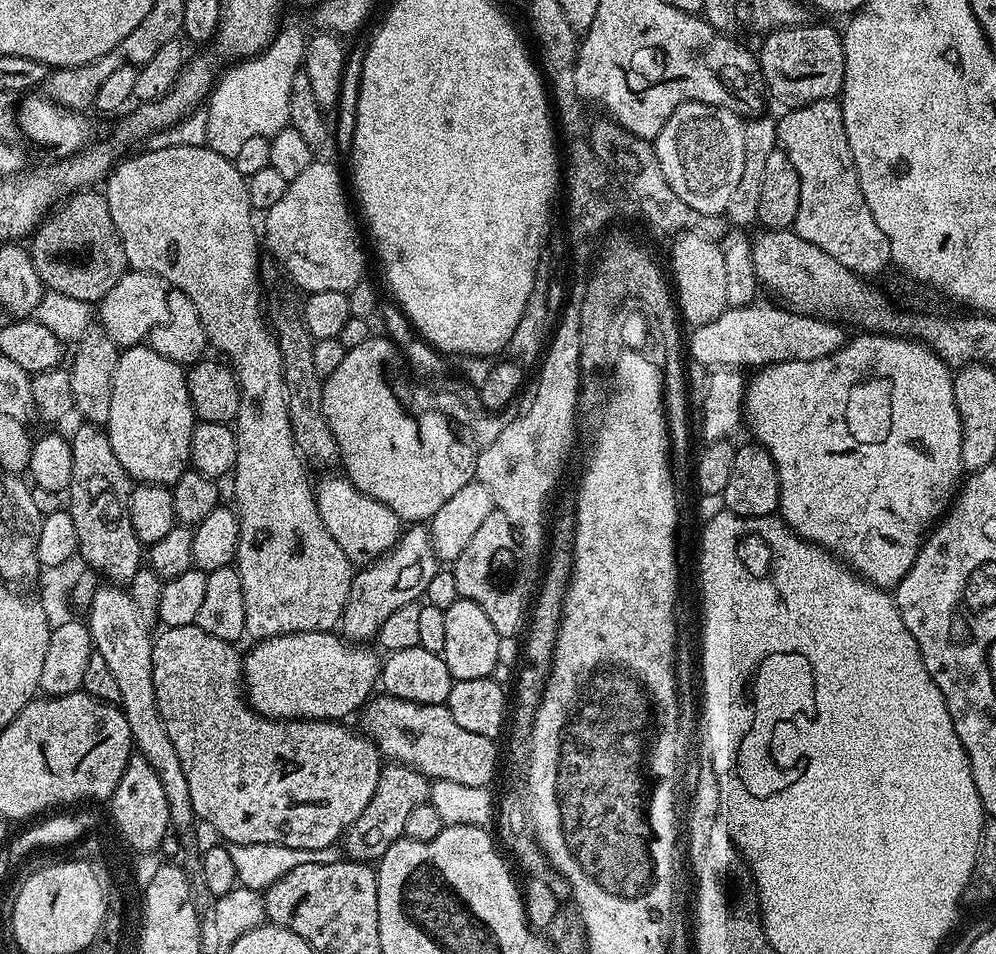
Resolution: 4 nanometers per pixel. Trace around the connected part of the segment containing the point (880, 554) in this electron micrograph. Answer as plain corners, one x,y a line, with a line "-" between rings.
856,334
833,356
817,360
782,360
757,371
744,393
743,415
752,427
755,443
763,446
774,458
780,482
779,515
796,535
827,548
833,556
844,561
857,576
885,590
895,589
906,578
914,558
918,558
922,538
927,537
934,525
947,513
961,483
962,469
962,422
958,406
954,402
953,373
943,360
926,344
902,336

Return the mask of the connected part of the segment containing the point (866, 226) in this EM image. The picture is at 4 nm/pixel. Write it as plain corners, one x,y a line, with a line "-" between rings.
839,99
810,102
801,108
794,108
783,113
776,125
776,138
779,147
794,162
794,170
800,179
800,201
794,230
806,242
826,250
830,258
838,258
842,266
864,278
872,278
875,272
889,267
892,255
890,242
882,230
878,230
878,222
874,222
874,214
870,214
870,206
866,206
866,198
862,194
862,186
858,182
858,174
854,166
854,158
850,150
850,142
846,138
844,115
840,109

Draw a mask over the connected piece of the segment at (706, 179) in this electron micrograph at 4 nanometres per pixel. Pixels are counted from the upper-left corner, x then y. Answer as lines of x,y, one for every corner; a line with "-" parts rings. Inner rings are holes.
686,102
680,104
670,114
670,118
662,126
662,130
654,141
658,162
662,162
662,174
666,174
666,182
670,182
670,190
690,206
690,210
698,210
703,216
723,217
730,201
730,194
741,181
743,162
743,128
745,121
730,110
710,106
702,102

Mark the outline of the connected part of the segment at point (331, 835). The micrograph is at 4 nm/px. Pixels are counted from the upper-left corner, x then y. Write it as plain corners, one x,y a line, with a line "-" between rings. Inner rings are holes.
195,624
164,628
161,636
155,637
152,645
152,678
154,694
158,702
158,710
162,722
166,726
166,734
170,734
170,742
174,742
174,750
178,750
178,762
182,762
182,774
186,774
186,786
190,786
190,802
197,821
205,820
218,835
221,841
228,844
273,843
275,846
297,847
298,850
322,850
335,845
343,837
347,828
358,819
370,806
376,793
378,778
382,767
382,757
373,740
368,739
363,731
355,727
347,728
347,723
331,720
271,720
269,716
258,714
248,703
246,688
242,683
242,656
236,653
235,643
214,638
214,634
206,634

